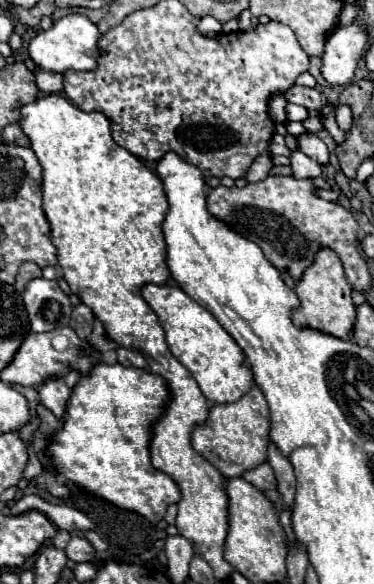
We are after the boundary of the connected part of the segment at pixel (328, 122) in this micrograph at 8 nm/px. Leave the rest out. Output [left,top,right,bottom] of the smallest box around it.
[322,104,346,144]

